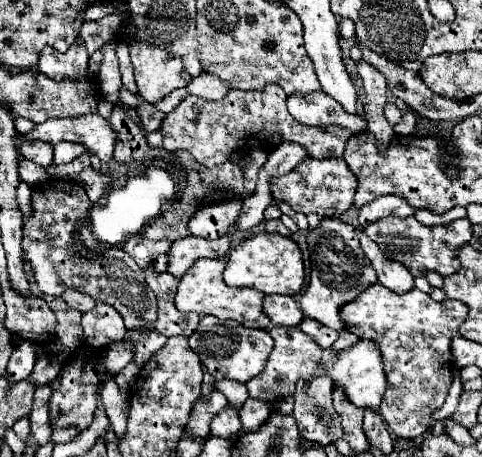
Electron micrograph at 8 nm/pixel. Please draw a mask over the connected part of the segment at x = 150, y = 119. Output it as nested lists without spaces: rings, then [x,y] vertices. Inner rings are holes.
[[[143,101],[139,107],[137,107],[137,115],[141,119],[141,125],[147,133],[153,133],[153,131],[159,131],[161,127],[161,119],[165,117],[165,113],[161,113],[155,105]]]

